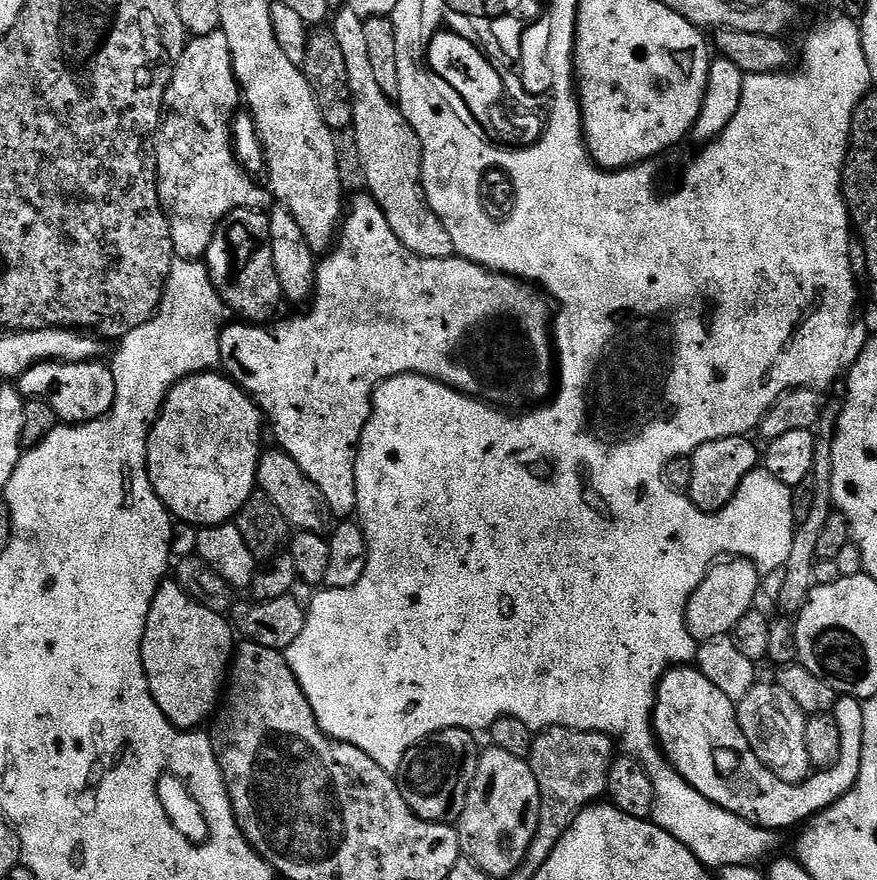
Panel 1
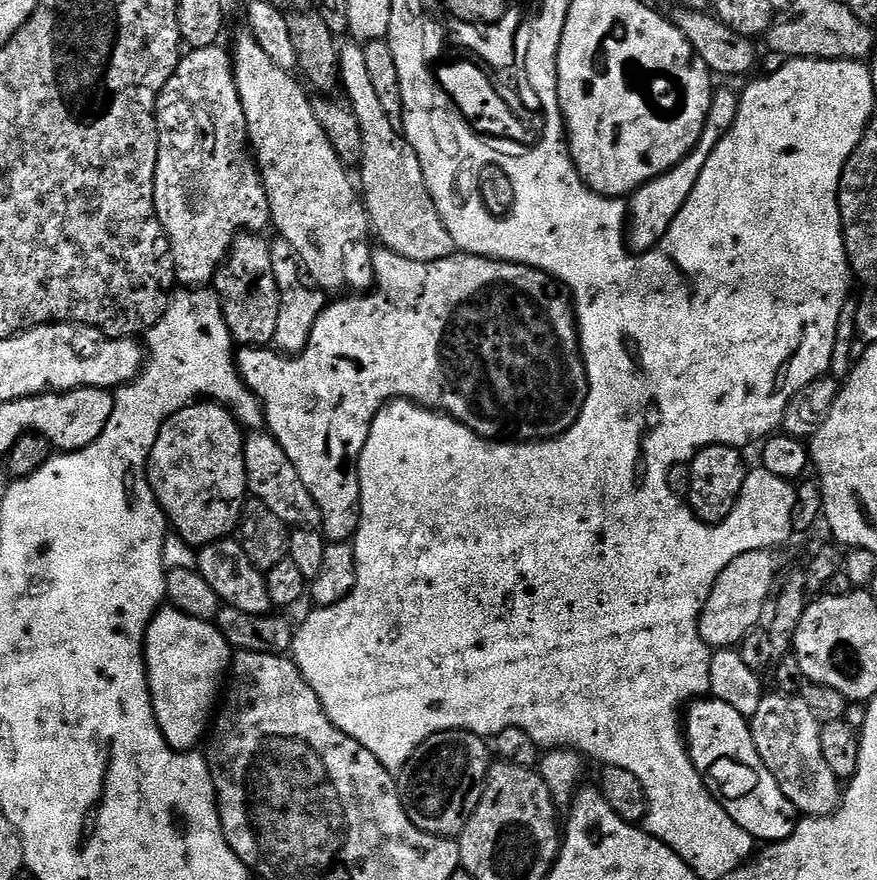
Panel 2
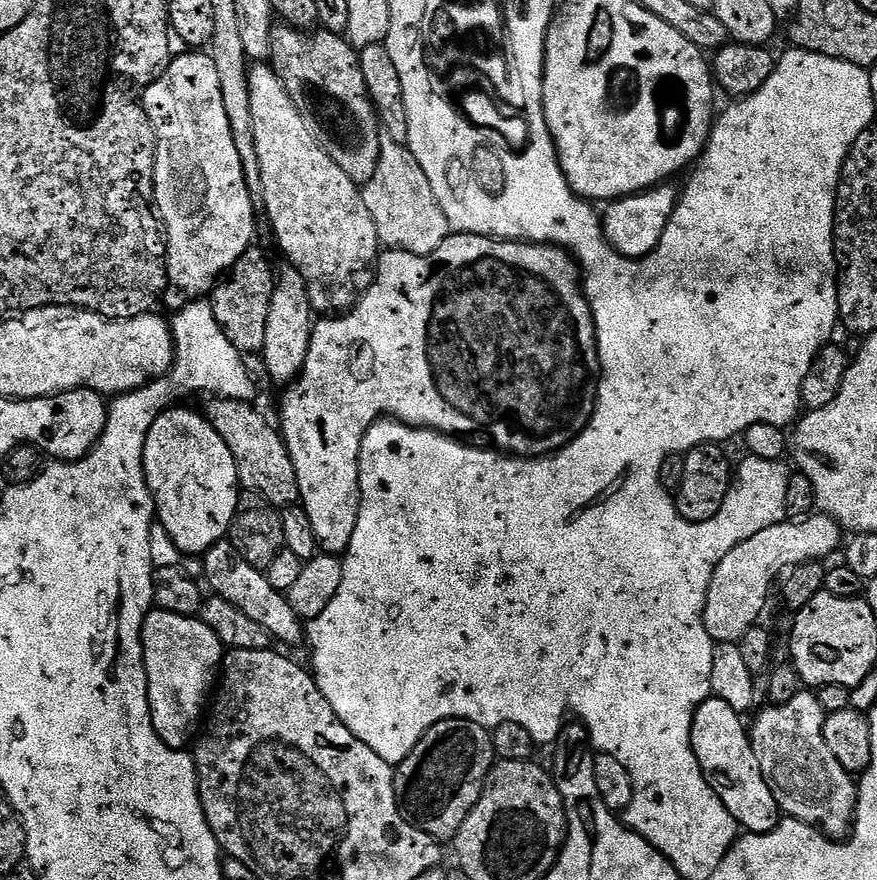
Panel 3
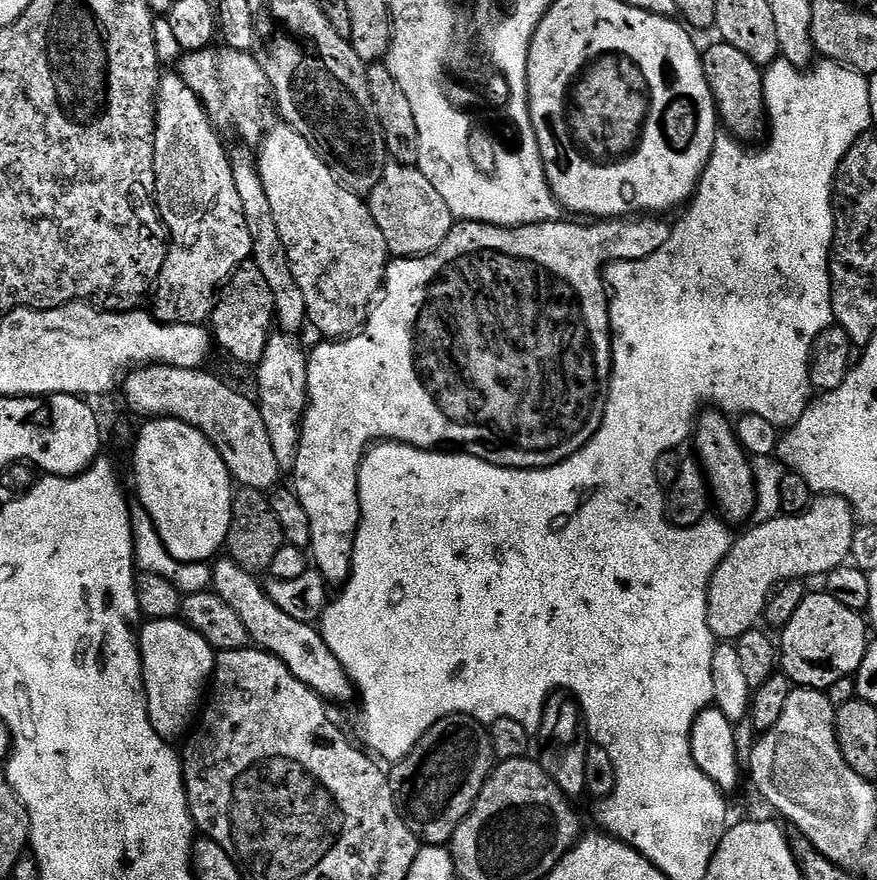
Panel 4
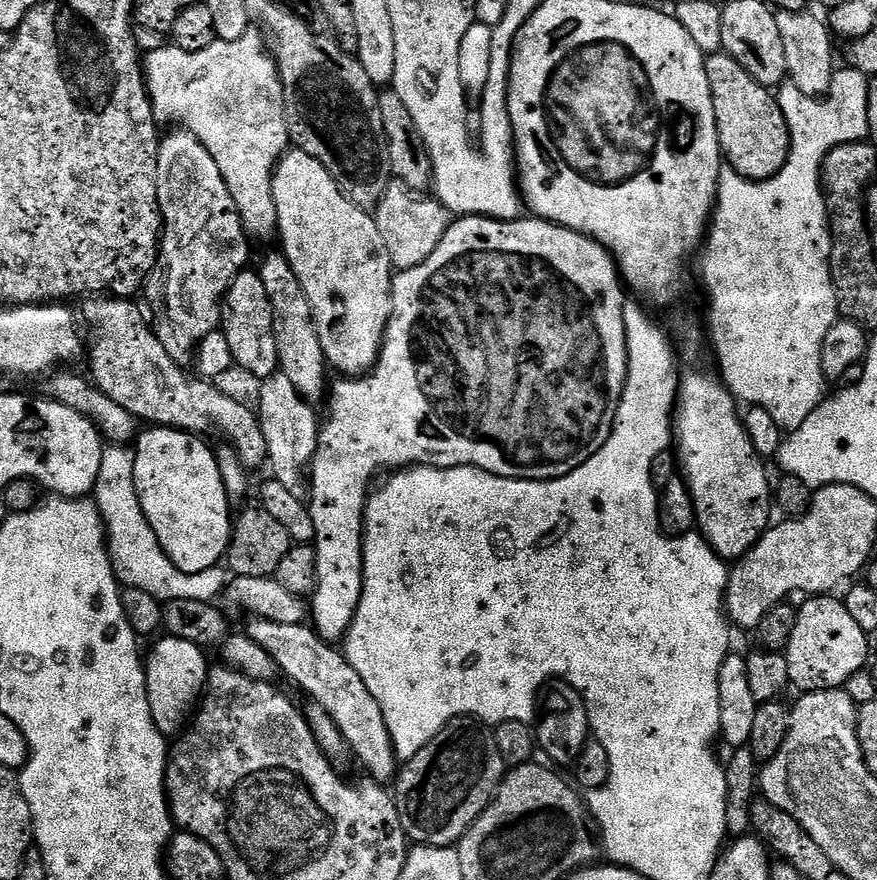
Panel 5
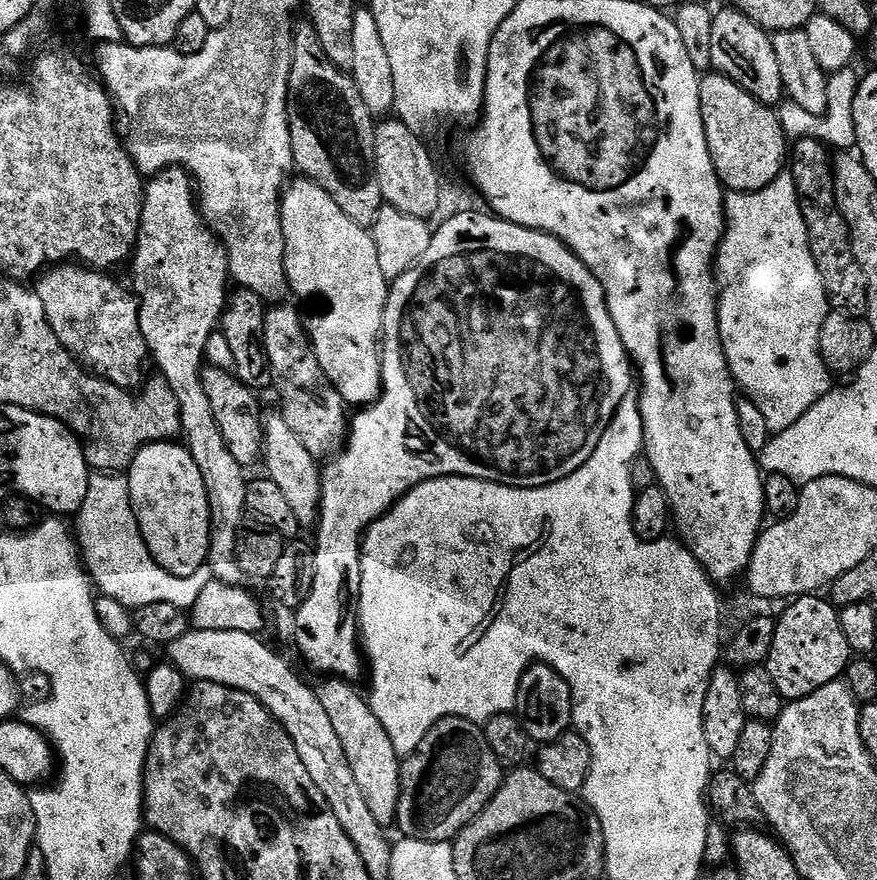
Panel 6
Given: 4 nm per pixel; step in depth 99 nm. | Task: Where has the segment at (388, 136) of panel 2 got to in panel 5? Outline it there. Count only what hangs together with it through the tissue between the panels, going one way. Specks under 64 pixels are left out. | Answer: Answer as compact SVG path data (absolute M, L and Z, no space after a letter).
M399 182L389 183L384 197L374 209L374 219L390 254L392 267L396 270L413 268L426 262L426 258L434 254L438 242L442 242L450 223L449 213L439 200L414 192Z

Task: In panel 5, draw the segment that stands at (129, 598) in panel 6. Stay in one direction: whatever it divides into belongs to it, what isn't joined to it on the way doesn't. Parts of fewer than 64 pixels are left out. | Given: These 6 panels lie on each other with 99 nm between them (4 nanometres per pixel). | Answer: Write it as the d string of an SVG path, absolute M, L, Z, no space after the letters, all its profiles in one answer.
M116 442L105 447L102 466L98 466L98 478L94 489L94 503L104 523L104 535L108 545L108 558L116 579L125 589L137 588L156 597L161 602L169 600L206 600L215 601L226 587L226 572L217 566L202 570L198 574L186 574L170 562L162 550L146 514L142 514L142 502L134 482L134 462L136 453L131 447Z

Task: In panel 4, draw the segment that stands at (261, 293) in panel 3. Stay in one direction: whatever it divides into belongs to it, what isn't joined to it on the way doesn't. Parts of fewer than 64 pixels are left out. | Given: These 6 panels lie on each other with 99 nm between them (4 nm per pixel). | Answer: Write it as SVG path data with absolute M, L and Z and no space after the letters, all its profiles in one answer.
M245 262L234 269L232 276L225 280L216 298L216 307L210 317L210 331L215 343L228 356L233 356L240 364L255 366L274 331L274 294L263 276L262 270L251 262Z

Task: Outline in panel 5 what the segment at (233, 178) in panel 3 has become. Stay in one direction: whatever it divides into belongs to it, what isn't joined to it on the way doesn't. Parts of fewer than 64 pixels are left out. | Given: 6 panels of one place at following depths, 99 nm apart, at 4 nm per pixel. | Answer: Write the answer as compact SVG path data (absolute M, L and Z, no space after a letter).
M172 131L160 142L156 185L163 234L142 296L146 298L150 327L158 342L166 346L166 354L176 364L184 366L202 338L219 329L224 296L232 287L232 280L247 265L244 263L248 260L250 240L210 150L191 133Z

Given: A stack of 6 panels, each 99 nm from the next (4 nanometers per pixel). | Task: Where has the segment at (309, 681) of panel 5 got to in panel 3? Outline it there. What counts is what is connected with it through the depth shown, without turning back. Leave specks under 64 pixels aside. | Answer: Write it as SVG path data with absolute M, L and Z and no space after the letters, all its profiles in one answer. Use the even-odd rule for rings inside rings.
M222 539L202 557L202 580L205 585L212 587L211 591L226 602L238 606L242 614L254 618L269 634L273 641L284 644L296 644L305 639L306 628L300 616L289 602L285 593L274 590L270 586L267 575L261 569L250 566L238 554L238 550L227 539ZM204 563L204 564L203 564ZM204 572L204 576L203 576ZM208 583L208 584L207 584Z

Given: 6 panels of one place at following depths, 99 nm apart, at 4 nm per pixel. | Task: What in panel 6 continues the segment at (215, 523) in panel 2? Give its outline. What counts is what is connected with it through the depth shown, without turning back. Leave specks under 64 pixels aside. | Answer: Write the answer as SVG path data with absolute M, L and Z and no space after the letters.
M157 440L155 444L146 444L137 452L132 463L126 469L128 477L128 485L130 486L130 502L134 506L134 518L138 518L138 526L142 530L142 538L146 542L146 546L150 550L150 554L154 558L154 562L158 562L158 566L162 566L162 570L166 570L175 576L192 576L199 568L205 567L208 562L208 551L210 550L210 542L212 541L212 518L210 516L210 502L206 492L206 481L204 481L204 471L199 463L192 456L192 449L180 442L169 442L167 440Z

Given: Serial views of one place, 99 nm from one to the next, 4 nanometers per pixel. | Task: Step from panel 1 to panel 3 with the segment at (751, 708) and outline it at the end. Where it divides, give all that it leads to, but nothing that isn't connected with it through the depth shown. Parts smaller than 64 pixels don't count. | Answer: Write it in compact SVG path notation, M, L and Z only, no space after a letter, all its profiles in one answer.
M803 690L785 704L772 704L771 706L768 706L768 709L757 718L756 725L751 725L750 735L752 738L752 745L754 746L754 754L758 758L758 766L762 766L762 778L766 778L766 782L774 794L777 809L779 809L785 817L793 820L801 820L807 824L814 825L815 828L819 828L826 836L844 838L852 831L854 817L856 815L856 794L858 791L858 784L854 779L853 773L848 772L842 766L842 762L838 762L838 758L834 758L834 754L830 754L830 746L826 746L826 738L824 737L825 715L822 706L816 701L815 695L813 695L811 691Z

